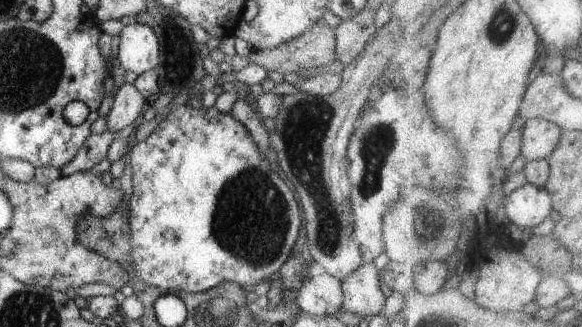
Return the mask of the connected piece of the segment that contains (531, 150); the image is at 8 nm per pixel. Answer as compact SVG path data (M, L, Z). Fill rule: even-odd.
M542 117L531 118L522 131L525 136L523 156L528 161L550 159L565 135L559 124Z

